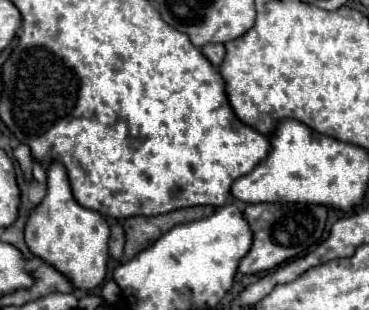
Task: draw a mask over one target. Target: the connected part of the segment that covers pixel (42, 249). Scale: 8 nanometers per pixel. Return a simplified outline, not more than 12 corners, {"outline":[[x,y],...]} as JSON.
{"outline":[[61,163],[25,225],[29,251],[73,287],[103,283],[109,225]]}

